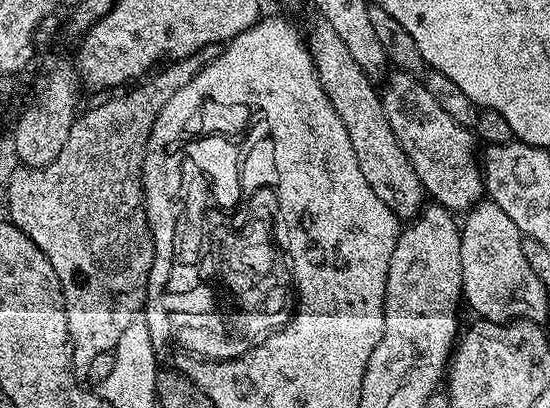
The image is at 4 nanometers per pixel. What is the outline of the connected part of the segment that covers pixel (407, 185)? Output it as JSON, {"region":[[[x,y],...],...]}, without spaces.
{"region":[[[318,22],[310,32],[310,40],[308,36],[308,47],[320,86],[324,86],[332,110],[340,114],[340,122],[344,122],[344,130],[348,130],[352,150],[356,150],[356,162],[360,162],[368,186],[372,186],[376,198],[391,208],[399,221],[413,220],[422,211],[428,197],[412,162],[408,162],[408,154],[404,154],[400,142],[396,142],[396,134],[392,134],[392,126],[388,126],[388,114],[384,114],[379,89],[374,89],[375,81],[356,66],[356,58],[348,54],[348,46],[344,46],[340,34],[336,34],[330,24]]]}

